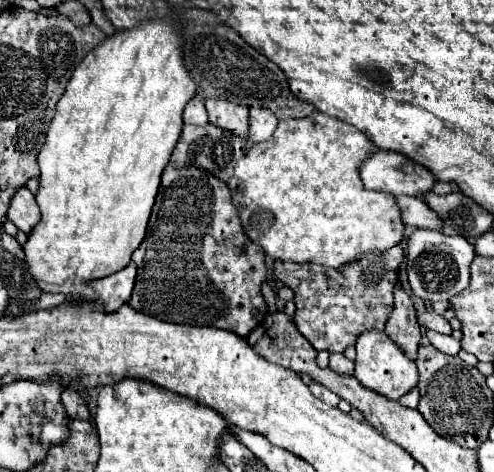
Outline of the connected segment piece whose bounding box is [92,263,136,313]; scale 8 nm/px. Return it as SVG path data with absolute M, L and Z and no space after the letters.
M130 263L130 265L126 265L122 271L118 271L114 275L92 281L92 287L98 293L98 301L104 303L104 309L108 313L118 311L124 303L128 303L128 299L132 295L134 279L136 279L136 265Z

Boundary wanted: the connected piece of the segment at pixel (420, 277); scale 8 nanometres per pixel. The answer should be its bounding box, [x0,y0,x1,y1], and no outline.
[406,229,474,305]

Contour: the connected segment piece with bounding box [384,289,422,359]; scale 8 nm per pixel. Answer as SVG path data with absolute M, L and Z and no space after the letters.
M402 289L394 291L394 311L386 323L384 333L390 339L394 339L394 343L398 347L402 347L402 351L410 359L416 359L416 351L420 345L422 333L420 333L420 327L416 321L416 311L414 311L412 299Z

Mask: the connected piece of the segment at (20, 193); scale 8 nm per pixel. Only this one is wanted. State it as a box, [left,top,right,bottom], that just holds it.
[6,187,40,233]

